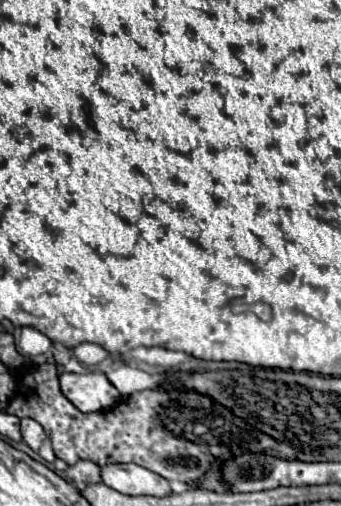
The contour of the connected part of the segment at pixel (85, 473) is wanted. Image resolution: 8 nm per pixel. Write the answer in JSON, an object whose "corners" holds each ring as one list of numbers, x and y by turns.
{"corners":[[78,461,76,465,68,467,66,477,74,483,100,483,100,467,92,461]]}

